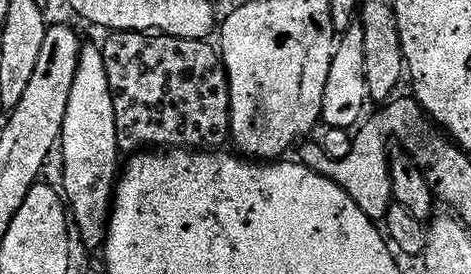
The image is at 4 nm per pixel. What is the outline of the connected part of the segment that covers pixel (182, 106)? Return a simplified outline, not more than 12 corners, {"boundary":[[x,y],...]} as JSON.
{"boundary":[[103,41],[121,153],[216,150],[232,127],[215,43]]}

